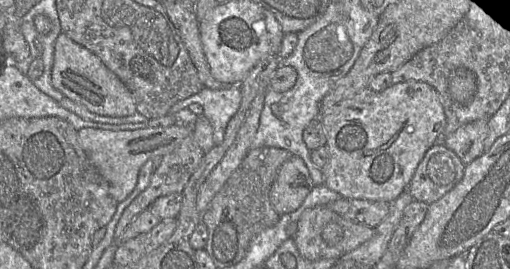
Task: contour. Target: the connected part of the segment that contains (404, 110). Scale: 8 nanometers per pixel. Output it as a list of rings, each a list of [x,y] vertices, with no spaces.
[[[409,80],[401,83],[391,84],[382,91],[373,91],[369,87],[357,92],[353,96],[342,100],[330,109],[320,114],[319,119],[326,133],[326,146],[329,152],[329,159],[321,169],[324,177],[324,184],[331,190],[339,193],[343,198],[366,199],[371,201],[393,202],[400,194],[407,190],[408,185],[415,173],[415,170],[423,159],[428,149],[439,140],[443,141],[443,130],[446,125],[446,115],[440,101],[438,92],[426,82]]]

